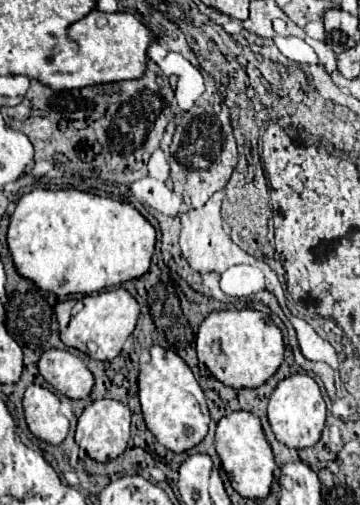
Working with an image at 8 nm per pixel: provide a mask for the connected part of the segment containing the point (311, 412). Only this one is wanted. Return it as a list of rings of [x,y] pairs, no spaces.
[[[292,374],[278,382],[268,402],[268,420],[276,440],[286,444],[288,448],[308,448],[320,440],[324,420],[326,420],[326,404],[322,400],[320,388],[308,374]]]

